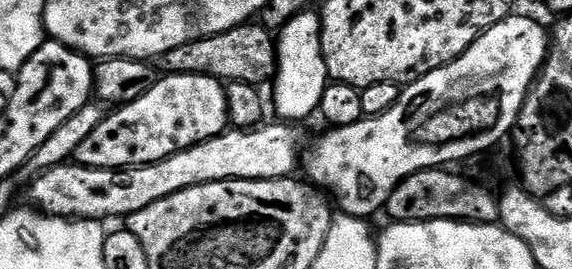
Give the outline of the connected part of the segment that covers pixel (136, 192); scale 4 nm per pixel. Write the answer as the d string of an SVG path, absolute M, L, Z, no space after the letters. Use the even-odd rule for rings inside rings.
M267 122L249 129L232 127L217 138L197 142L197 146L189 146L161 162L136 168L86 168L81 163L68 162L31 181L30 203L50 216L107 222L110 216L126 218L137 214L137 210L145 210L145 206L153 206L153 202L161 202L161 198L169 198L189 186L222 180L285 180L296 175L303 136L295 129L298 127L278 123Z

